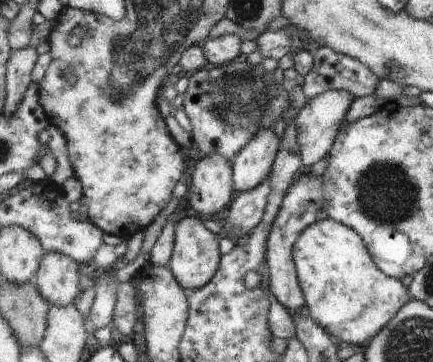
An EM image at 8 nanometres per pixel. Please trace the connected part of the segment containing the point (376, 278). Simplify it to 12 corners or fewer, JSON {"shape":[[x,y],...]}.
{"shape":[[330,217],[293,247],[308,317],[353,346],[411,298]]}

